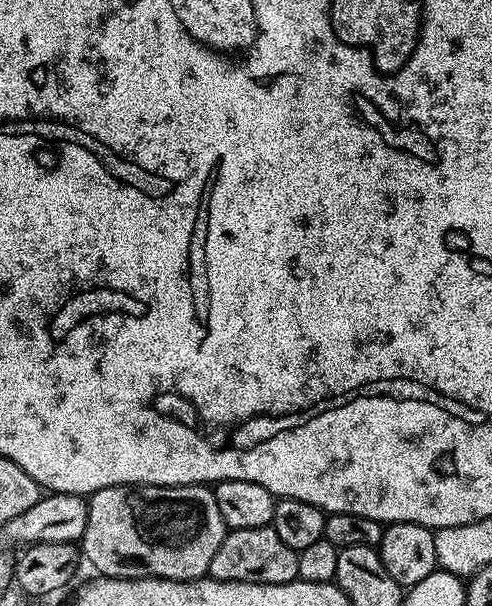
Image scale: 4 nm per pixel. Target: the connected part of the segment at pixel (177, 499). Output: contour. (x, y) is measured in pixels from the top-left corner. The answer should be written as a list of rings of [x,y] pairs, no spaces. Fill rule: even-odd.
[[[200,484],[198,486],[110,486],[101,488],[96,494],[90,495],[87,502],[87,519],[85,520],[85,532],[81,539],[81,554],[99,569],[98,573],[104,578],[164,578],[174,582],[196,582],[210,571],[213,564],[213,555],[217,548],[225,540],[229,532],[225,520],[217,508],[214,489],[210,485]]]

